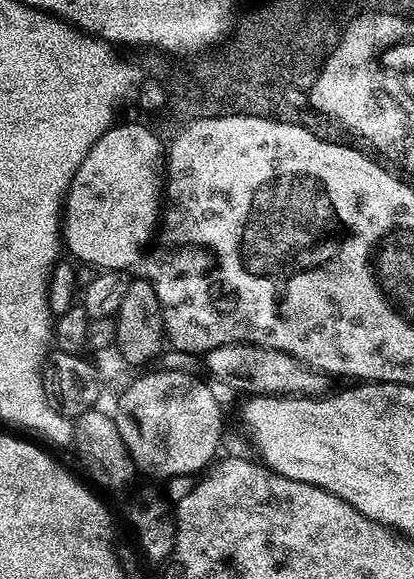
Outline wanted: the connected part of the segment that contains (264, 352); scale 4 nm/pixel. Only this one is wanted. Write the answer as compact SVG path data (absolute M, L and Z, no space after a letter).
M226 343L206 352L206 370L219 379L232 379L243 391L256 396L319 397L328 390L328 376L297 357L256 343Z

